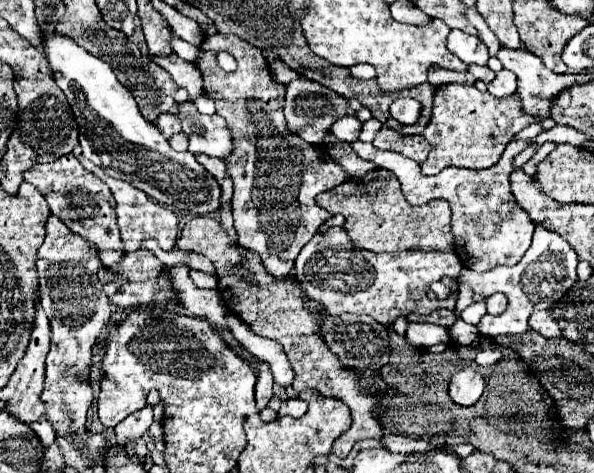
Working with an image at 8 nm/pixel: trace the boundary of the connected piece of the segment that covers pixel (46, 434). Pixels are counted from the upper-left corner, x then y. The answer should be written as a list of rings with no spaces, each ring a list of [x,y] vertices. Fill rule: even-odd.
[[[44,416],[38,422],[32,424],[32,430],[38,436],[38,440],[42,442],[42,446],[44,448],[50,448],[50,444],[54,442],[54,430],[52,430],[52,426],[48,424],[48,420]]]

